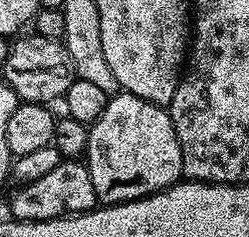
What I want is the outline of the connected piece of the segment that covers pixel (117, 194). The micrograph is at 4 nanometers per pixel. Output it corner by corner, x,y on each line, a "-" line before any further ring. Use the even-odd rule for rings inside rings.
113,93
106,108
102,108
102,116
98,116
98,120
88,126
86,165
90,172
90,180
94,180
96,201
106,206
145,198
174,185
175,182
181,181
184,165
182,148
174,132
172,117
163,106
155,106
154,103
142,100
133,94

